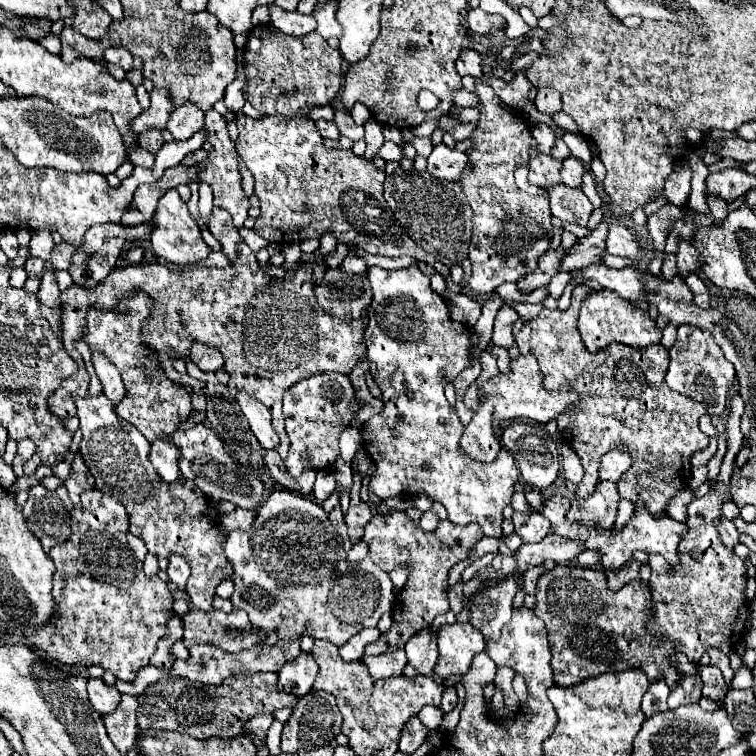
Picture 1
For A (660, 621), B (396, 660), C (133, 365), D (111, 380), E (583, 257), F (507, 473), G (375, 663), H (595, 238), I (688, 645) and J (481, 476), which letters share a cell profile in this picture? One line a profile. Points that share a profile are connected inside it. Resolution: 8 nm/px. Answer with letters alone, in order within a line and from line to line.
A I
B G
C
D
E H
F J

